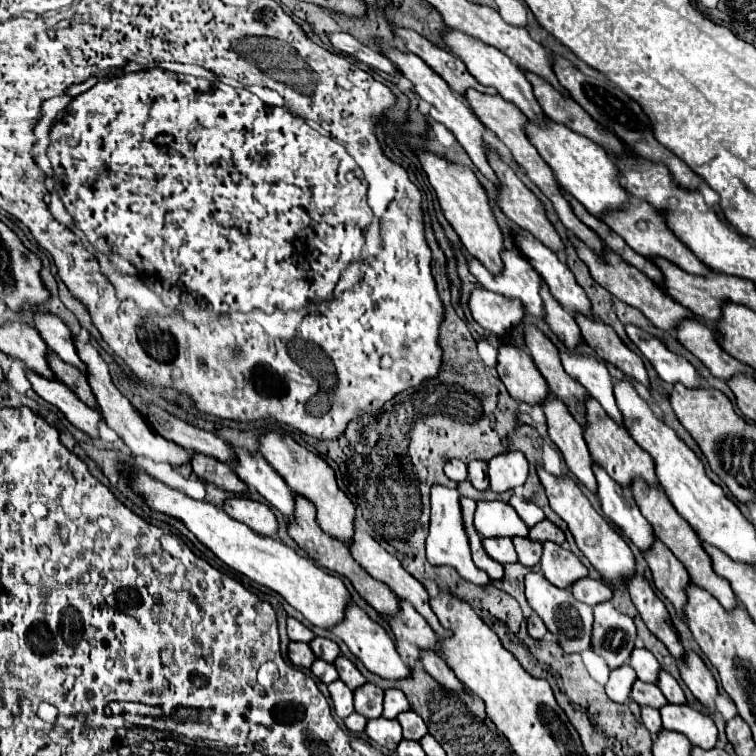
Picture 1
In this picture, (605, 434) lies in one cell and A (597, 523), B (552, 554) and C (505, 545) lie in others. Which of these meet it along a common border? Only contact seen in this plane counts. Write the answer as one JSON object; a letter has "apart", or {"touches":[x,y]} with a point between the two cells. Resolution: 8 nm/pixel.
{"A":"apart","B":"apart","C":"apart"}

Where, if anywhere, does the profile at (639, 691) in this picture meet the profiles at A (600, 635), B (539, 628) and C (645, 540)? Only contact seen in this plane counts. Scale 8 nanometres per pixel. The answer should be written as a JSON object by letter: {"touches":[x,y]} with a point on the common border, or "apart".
{"A":"apart","B":"apart","C":"apart"}

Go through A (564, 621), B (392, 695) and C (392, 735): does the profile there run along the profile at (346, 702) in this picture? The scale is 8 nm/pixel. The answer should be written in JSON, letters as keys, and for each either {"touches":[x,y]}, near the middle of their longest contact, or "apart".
{"A":"apart","B":"apart","C":"apart"}

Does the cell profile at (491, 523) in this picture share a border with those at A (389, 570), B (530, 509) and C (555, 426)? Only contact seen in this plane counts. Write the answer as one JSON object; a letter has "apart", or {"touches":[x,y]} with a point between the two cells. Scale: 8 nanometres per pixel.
{"A":"apart","B":{"touches":[518,515]},"C":"apart"}

